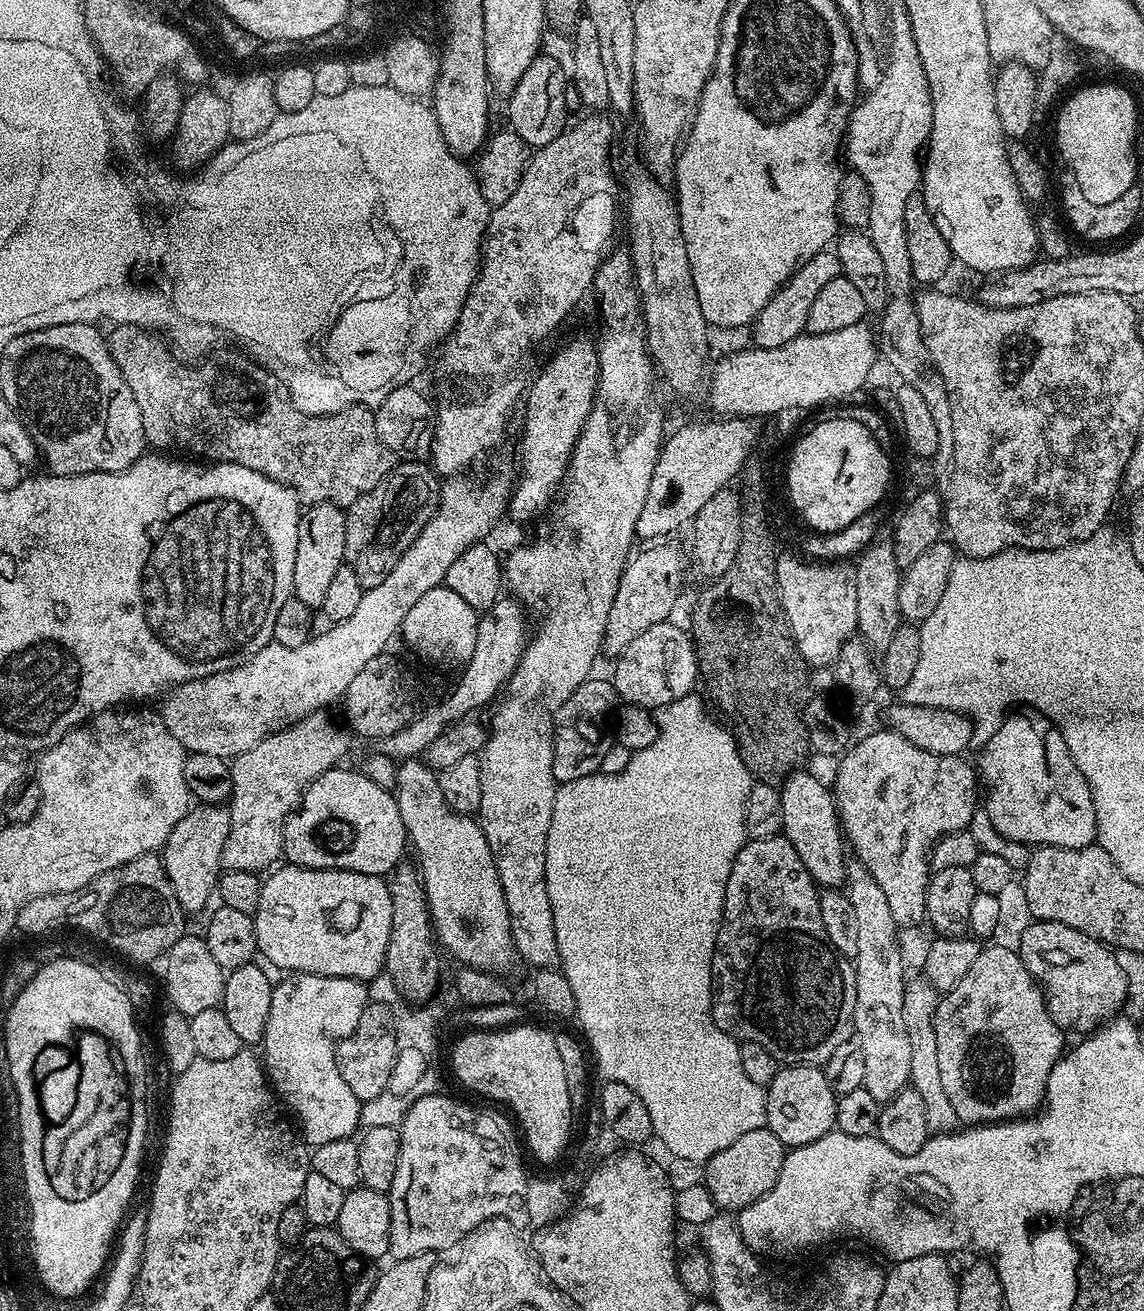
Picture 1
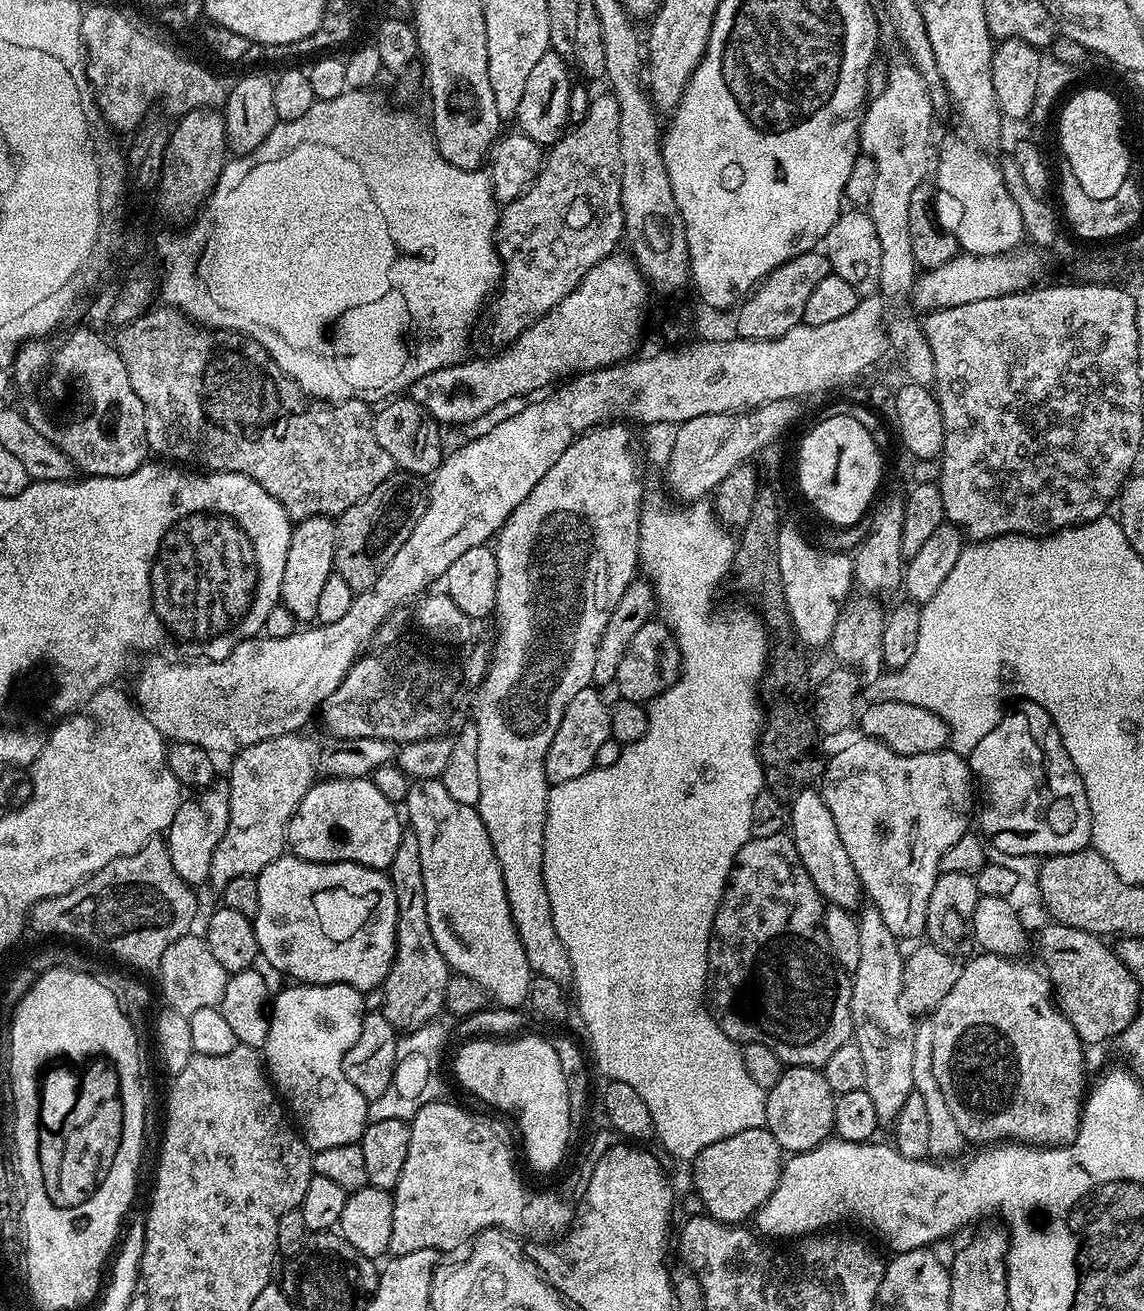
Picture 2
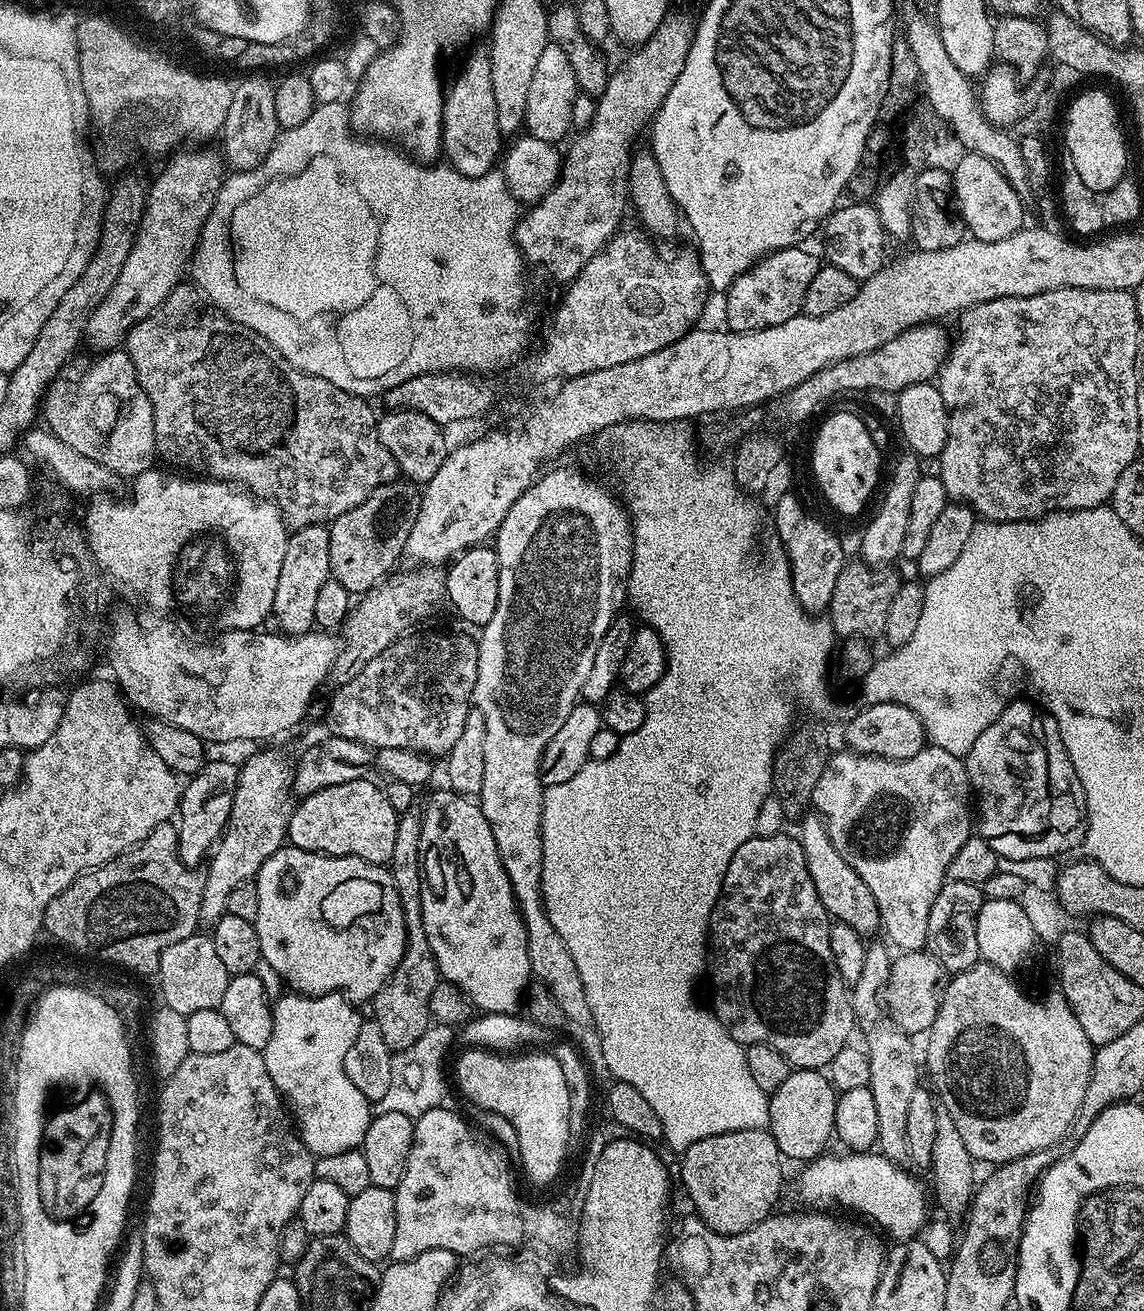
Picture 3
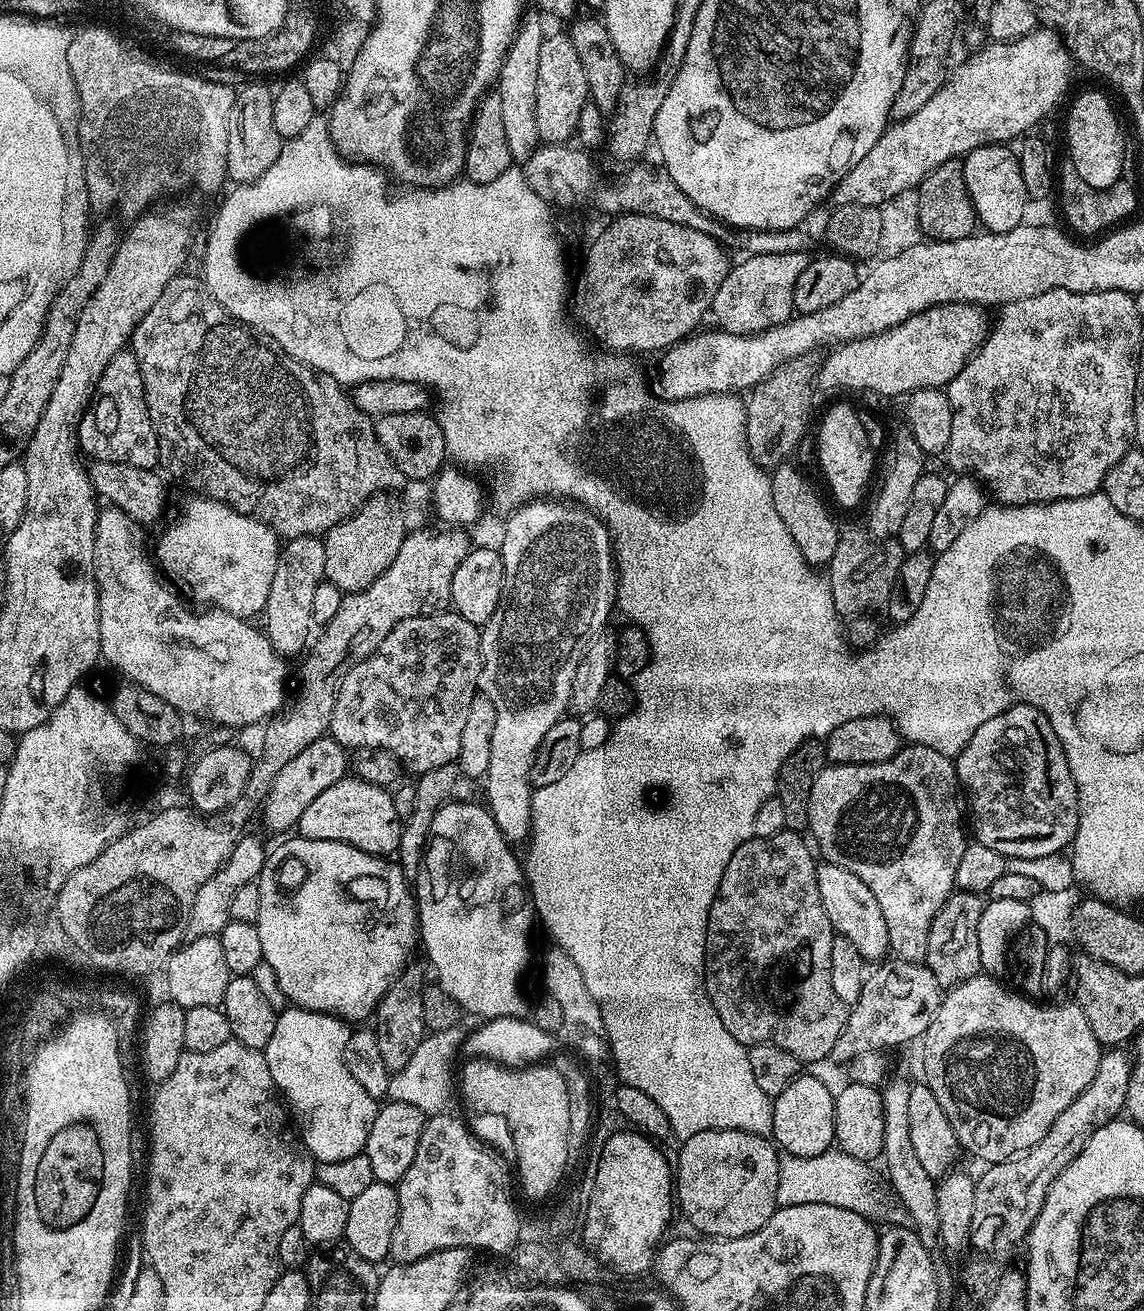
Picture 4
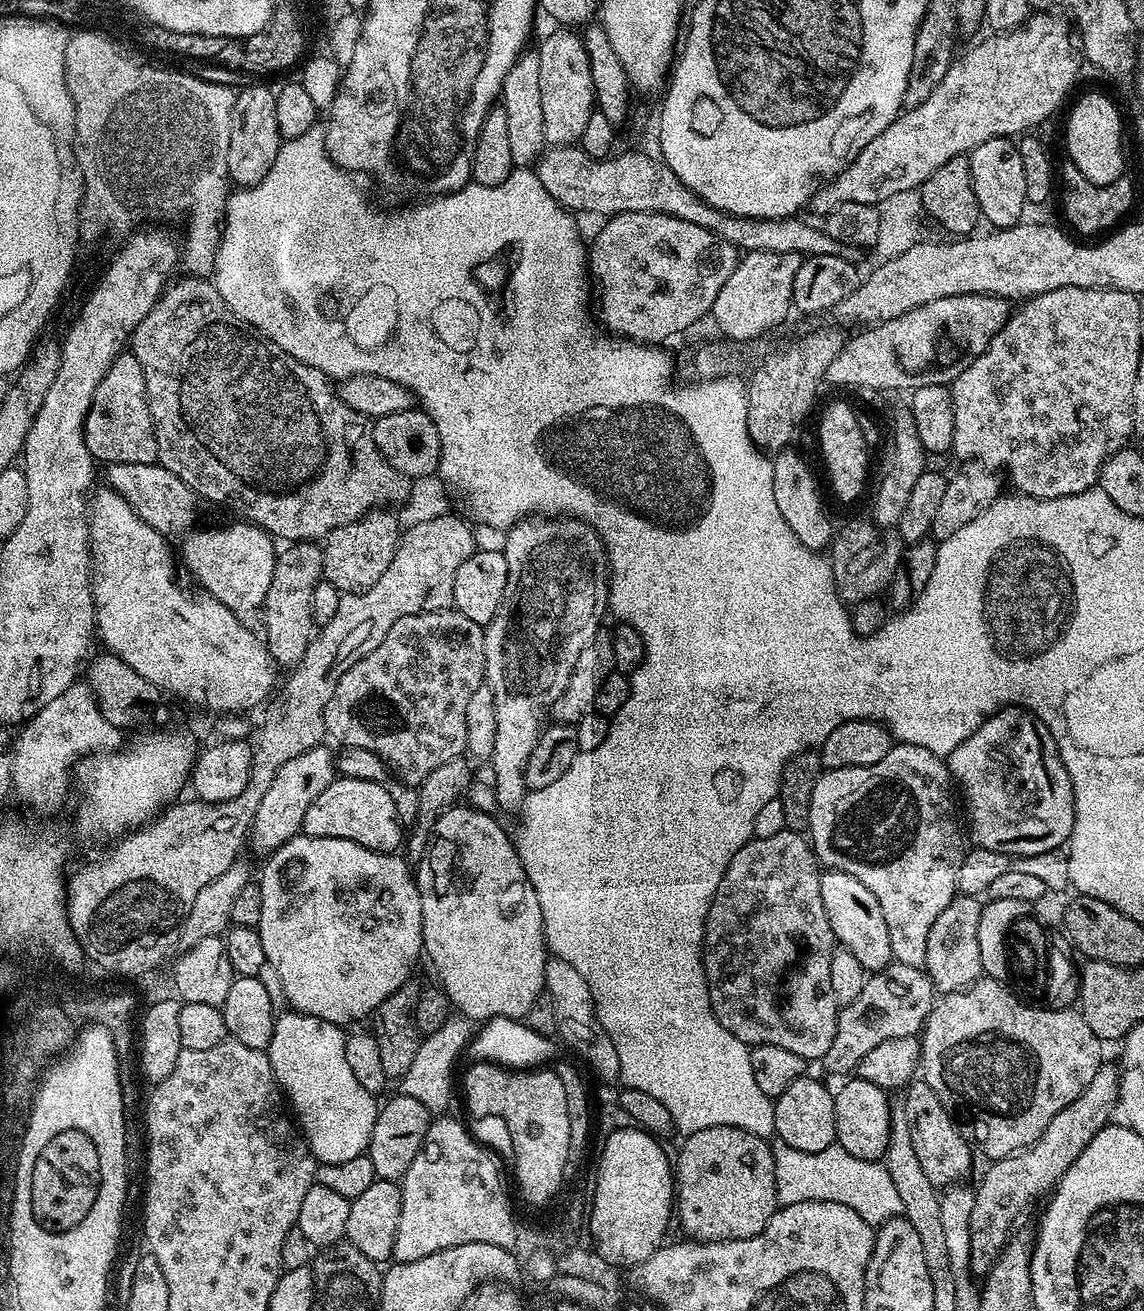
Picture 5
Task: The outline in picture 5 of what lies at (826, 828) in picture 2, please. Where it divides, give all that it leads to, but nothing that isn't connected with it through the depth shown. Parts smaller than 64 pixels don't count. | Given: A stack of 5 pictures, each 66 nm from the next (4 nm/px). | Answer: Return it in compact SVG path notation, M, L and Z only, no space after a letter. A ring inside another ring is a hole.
M828 870L821 875L820 885L822 906L826 906L826 918L830 918L830 930L839 947L848 948L869 973L876 973L893 963L890 930L886 926L882 906L878 906L878 898L874 898L874 894L854 878L854 874Z

